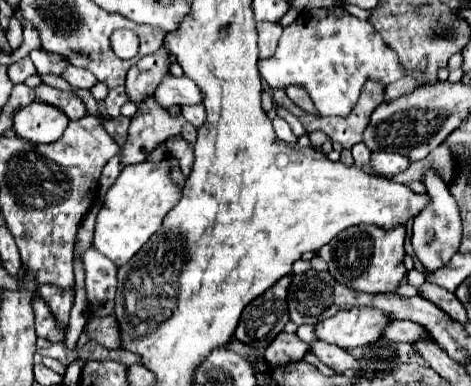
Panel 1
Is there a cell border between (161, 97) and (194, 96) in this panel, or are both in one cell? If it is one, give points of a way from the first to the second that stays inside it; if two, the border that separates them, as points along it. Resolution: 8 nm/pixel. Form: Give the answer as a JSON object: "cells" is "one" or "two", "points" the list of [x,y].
{"cells":"one","points":[[177,97]]}

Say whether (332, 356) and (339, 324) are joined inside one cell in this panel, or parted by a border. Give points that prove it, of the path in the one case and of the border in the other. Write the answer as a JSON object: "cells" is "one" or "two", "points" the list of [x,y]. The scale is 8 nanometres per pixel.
{"cells":"two","points":[[317,340],[327,344],[332,344],[333,346],[341,347],[342,349],[345,349],[346,351],[350,352]]}

